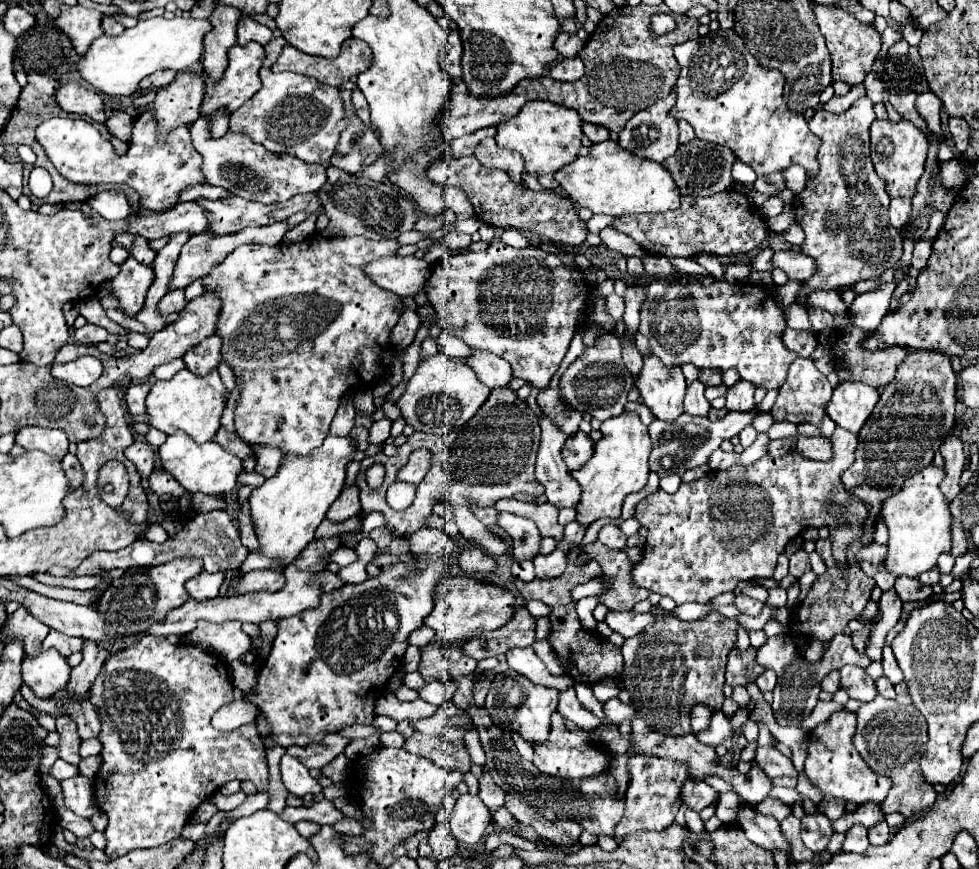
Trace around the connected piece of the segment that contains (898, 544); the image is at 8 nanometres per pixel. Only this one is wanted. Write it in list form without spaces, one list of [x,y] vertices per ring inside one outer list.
[[[927,466],[919,474],[911,476],[905,486],[883,502],[881,516],[889,528],[889,546],[885,566],[895,576],[919,576],[935,566],[941,554],[951,550],[951,510],[949,500],[939,490],[945,468]]]

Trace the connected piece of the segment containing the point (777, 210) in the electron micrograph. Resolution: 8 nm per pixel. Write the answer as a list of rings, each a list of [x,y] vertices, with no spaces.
[[[773,196],[767,202],[763,202],[763,210],[759,210],[759,212],[761,212],[763,218],[771,218],[771,216],[781,214],[781,210],[783,210],[783,200],[777,198],[777,196]]]

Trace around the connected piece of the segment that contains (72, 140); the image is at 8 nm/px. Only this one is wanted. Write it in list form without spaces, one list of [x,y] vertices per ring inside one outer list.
[[[147,110],[137,116],[129,152],[117,156],[113,146],[89,122],[77,118],[49,118],[37,128],[37,142],[53,166],[71,182],[79,184],[127,184],[141,196],[141,206],[147,210],[163,212],[177,204],[177,196],[191,184],[201,184],[201,154],[193,148],[189,128],[175,128],[169,132],[167,142],[157,140],[157,124],[153,112]]]

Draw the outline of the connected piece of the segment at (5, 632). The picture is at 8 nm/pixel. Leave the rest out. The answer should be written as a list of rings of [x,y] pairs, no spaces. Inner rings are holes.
[[[17,608],[1,628],[3,644],[7,640],[23,640],[25,656],[37,656],[41,642],[45,640],[47,634],[49,634],[49,628],[39,620],[35,620],[27,612],[27,608]]]

